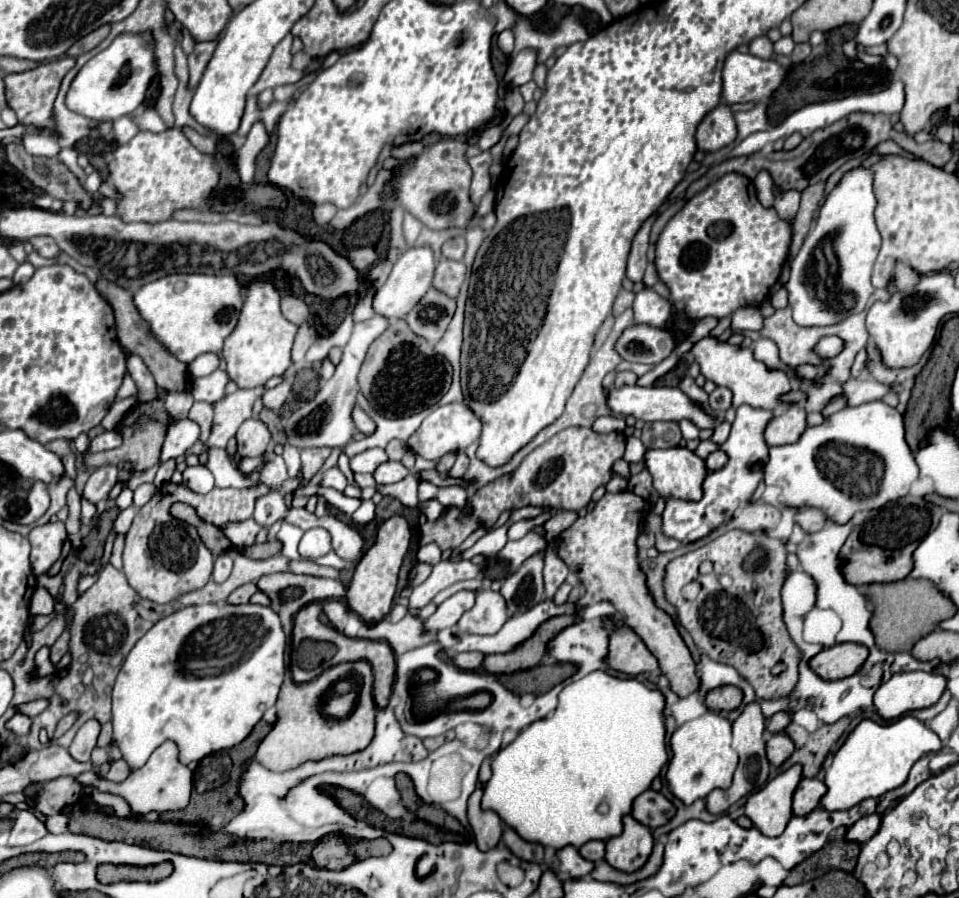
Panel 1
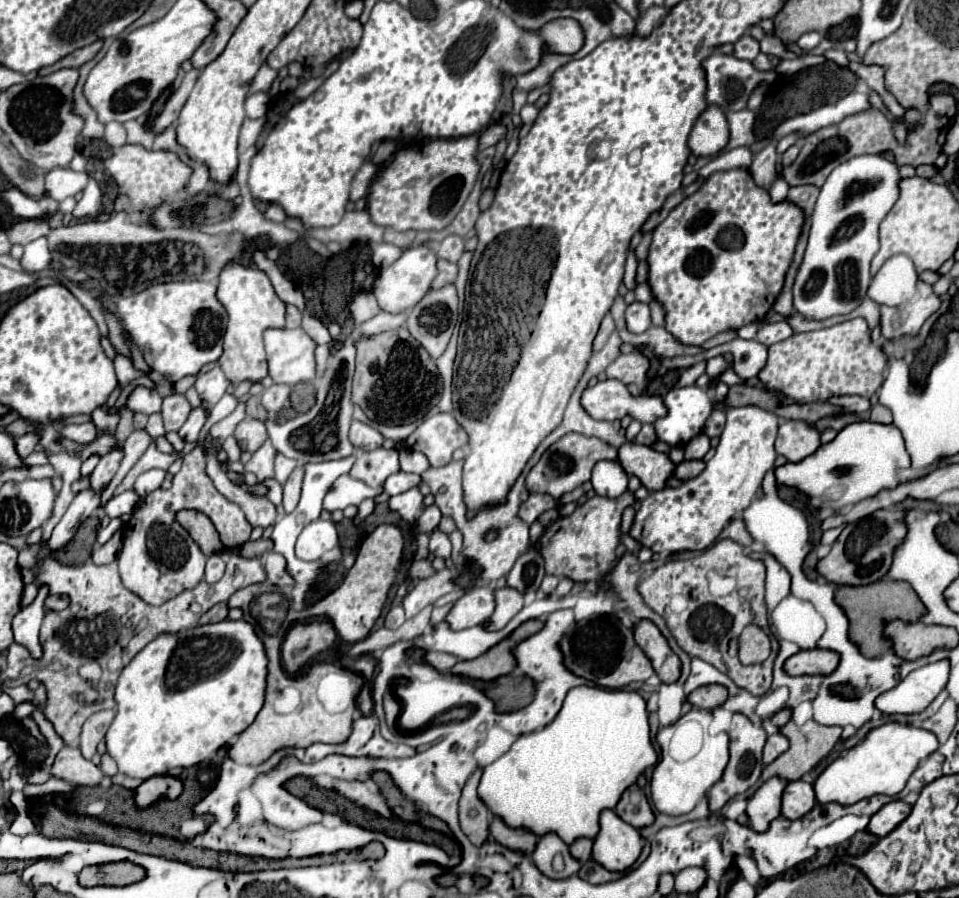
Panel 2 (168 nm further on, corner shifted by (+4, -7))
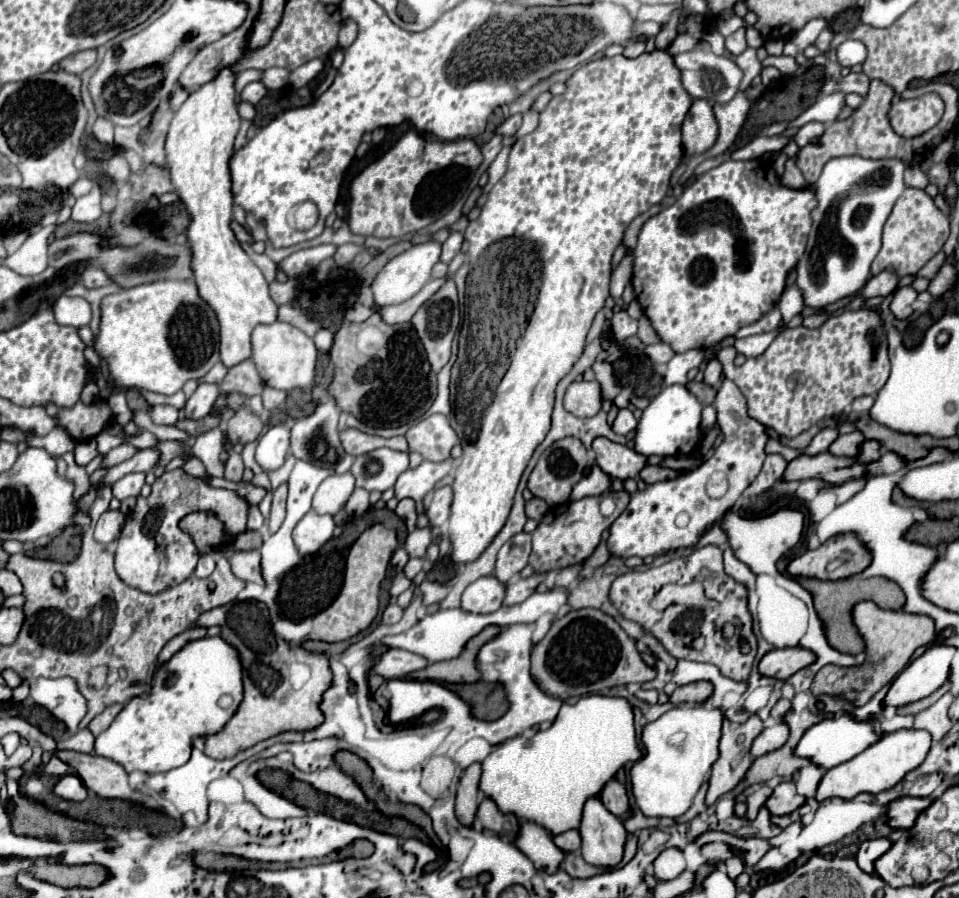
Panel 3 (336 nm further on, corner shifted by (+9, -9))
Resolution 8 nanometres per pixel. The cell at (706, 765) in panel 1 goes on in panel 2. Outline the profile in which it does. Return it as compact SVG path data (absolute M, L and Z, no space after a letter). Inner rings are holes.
M673 726L661 728L657 734L657 742L661 746L661 758L659 764L653 770L653 778L651 778L651 798L655 802L655 808L663 814L671 814L671 816L681 816L691 812L697 802L707 794L707 790L717 784L723 778L725 766L729 762L729 750L727 750L727 734L719 732L715 736L707 734L705 736L705 744L699 750L699 754L695 754L691 760L687 762L677 762L669 756L669 742L673 736Z

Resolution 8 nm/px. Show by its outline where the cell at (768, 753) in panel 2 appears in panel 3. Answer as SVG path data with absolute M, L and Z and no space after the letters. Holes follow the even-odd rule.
M784 720L764 728L760 732L760 736L756 736L756 740L752 742L752 748L750 748L752 758L758 758L762 754L768 754L768 752L784 746L788 740L788 734L790 734L790 728L788 728L788 724L784 724Z

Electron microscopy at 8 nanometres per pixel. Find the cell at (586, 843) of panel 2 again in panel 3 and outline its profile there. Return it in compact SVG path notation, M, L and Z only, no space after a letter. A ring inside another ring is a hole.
M578 830L562 832L560 836L552 836L552 840L554 840L554 844L556 844L560 850L564 850L564 852L576 852L576 850L580 850L580 844L582 844Z

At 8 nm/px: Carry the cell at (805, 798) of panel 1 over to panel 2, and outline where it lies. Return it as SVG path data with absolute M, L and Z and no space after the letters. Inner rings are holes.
M803 780L789 782L783 792L783 810L781 814L789 820L797 820L805 816L815 806L815 790L811 784Z

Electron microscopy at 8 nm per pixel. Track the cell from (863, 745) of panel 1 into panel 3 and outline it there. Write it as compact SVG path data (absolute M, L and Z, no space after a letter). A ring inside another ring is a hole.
M896 730L896 732L884 734L882 740L868 746L864 752L860 752L860 756L854 756L852 760L838 764L836 768L830 768L818 786L816 800L822 802L834 796L850 800L862 792L880 794L896 786L910 770L918 768L924 762L930 750L930 742L932 742L932 736L928 736L928 732L924 730Z

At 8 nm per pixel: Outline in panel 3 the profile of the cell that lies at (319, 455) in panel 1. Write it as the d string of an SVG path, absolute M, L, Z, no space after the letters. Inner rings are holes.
M282 484L280 488L276 488L272 492L272 510L270 510L270 518L268 518L268 530L276 532L280 528L280 524L284 522L284 514L286 514L286 492L288 486Z

